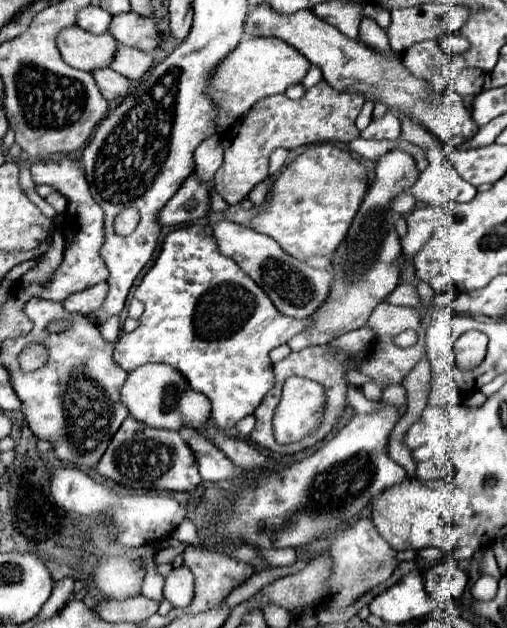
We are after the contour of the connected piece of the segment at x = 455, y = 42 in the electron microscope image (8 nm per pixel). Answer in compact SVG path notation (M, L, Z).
M448 32L448 34L442 34L440 44L442 44L442 50L444 50L446 54L450 54L450 56L462 54L462 52L466 52L466 50L470 48L470 42L468 42L464 36L460 36L458 32Z

